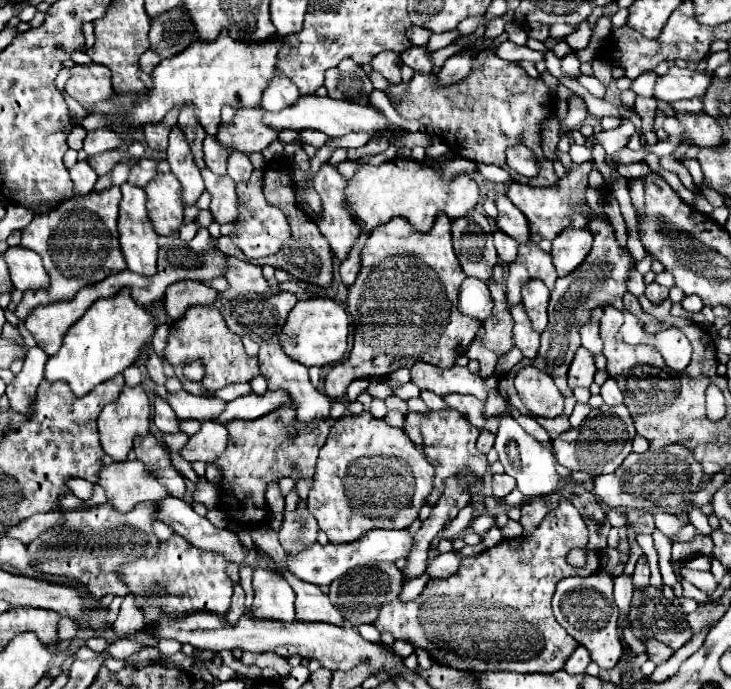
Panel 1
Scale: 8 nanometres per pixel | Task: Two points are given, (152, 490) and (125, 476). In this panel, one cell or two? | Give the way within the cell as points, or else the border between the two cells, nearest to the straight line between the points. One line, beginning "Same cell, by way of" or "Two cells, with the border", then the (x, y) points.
Same cell, by way of (139, 480)

